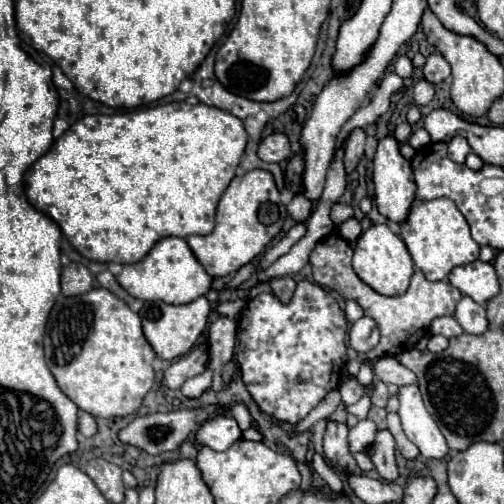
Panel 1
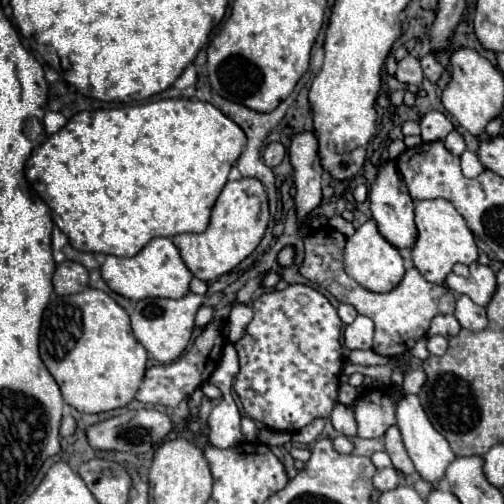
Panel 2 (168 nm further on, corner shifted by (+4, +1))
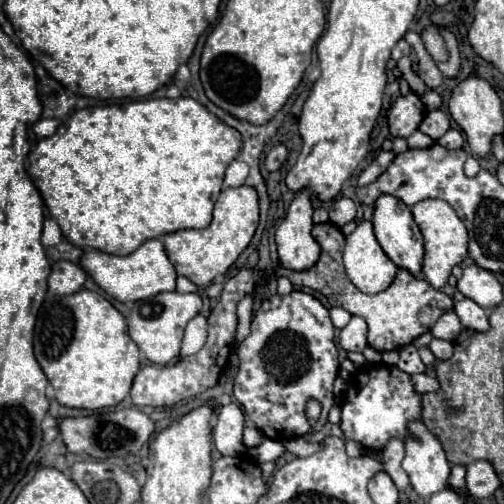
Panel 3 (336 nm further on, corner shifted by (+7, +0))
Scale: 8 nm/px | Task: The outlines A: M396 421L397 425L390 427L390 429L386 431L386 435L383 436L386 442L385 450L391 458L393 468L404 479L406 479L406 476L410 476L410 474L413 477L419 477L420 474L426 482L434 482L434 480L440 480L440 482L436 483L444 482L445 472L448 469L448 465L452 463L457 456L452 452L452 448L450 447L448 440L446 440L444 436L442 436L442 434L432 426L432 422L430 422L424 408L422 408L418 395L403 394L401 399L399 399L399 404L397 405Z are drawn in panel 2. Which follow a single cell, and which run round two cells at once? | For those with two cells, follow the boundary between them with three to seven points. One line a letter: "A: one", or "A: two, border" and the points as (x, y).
A: two, border (397, 425), (396, 427), (399, 430), (401, 440), (413, 464), (416, 475)

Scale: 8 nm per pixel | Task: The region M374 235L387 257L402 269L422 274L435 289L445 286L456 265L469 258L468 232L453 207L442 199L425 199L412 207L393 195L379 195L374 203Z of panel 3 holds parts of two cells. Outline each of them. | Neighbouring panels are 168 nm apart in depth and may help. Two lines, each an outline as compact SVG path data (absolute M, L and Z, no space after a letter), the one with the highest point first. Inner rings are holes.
M379 195L379 198L374 203L375 213L373 213L372 224L374 228L374 235L385 251L387 257L402 269L413 274L420 274L423 256L424 256L424 240L419 229L411 208L405 205L401 199L397 199L393 195Z
M425 199L410 208L424 240L425 253L420 274L429 282L429 285L441 290L452 275L451 270L469 258L467 228L453 207L442 199Z

